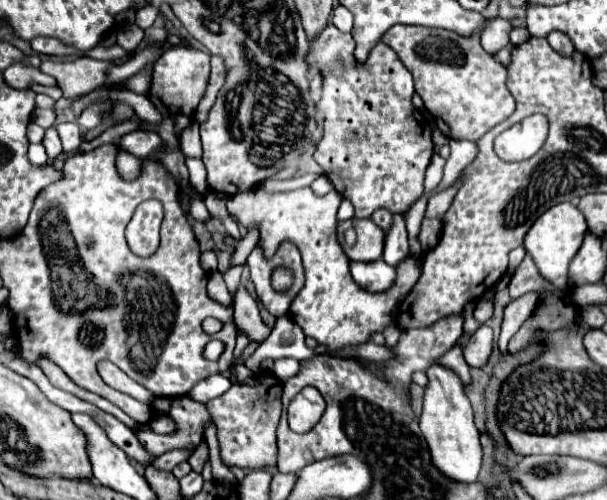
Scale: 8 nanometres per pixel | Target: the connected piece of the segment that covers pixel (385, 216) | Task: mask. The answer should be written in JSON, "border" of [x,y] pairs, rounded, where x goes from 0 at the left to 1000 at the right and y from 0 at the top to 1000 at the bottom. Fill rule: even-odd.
{"border":[[[624,416],[624,420],[618,420],[614,424],[614,432],[611,432],[611,440],[621,448],[621,452],[628,452],[631,460],[638,460],[638,452],[641,452],[641,440],[644,440],[644,424],[641,420],[634,420],[634,416]]]}

